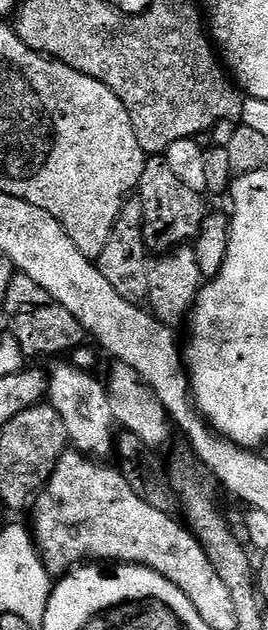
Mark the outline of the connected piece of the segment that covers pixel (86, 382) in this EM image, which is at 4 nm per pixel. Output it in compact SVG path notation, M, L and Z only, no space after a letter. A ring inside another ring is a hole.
M57 362L48 373L47 402L63 418L70 445L90 458L109 458L115 452L115 421L111 412L109 389L93 377L92 371L76 368L72 362ZM109 456L109 457L105 457Z

